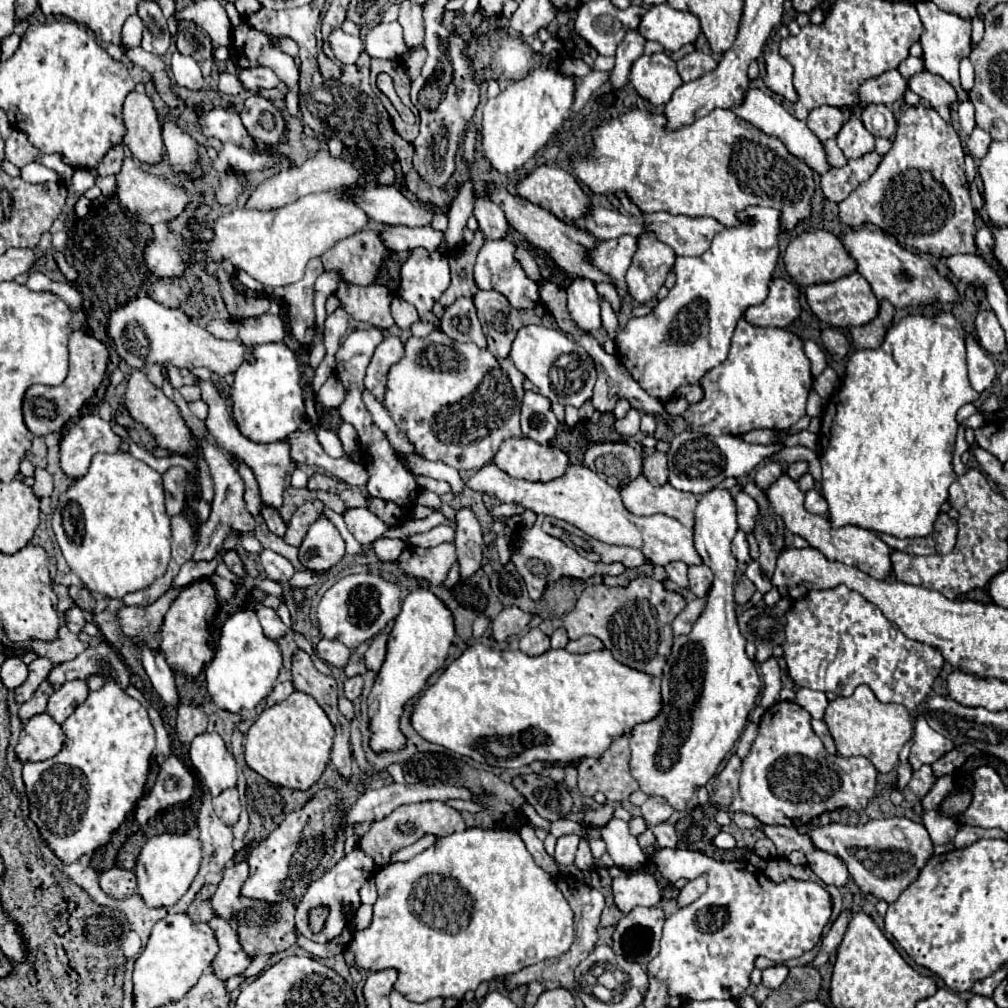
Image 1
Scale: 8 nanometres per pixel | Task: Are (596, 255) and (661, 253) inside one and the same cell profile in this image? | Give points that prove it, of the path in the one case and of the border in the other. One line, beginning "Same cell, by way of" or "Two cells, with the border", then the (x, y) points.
Two cells, with the border (628, 293), (626, 275), (635, 252), (637, 252), (639, 247), (638, 237)

